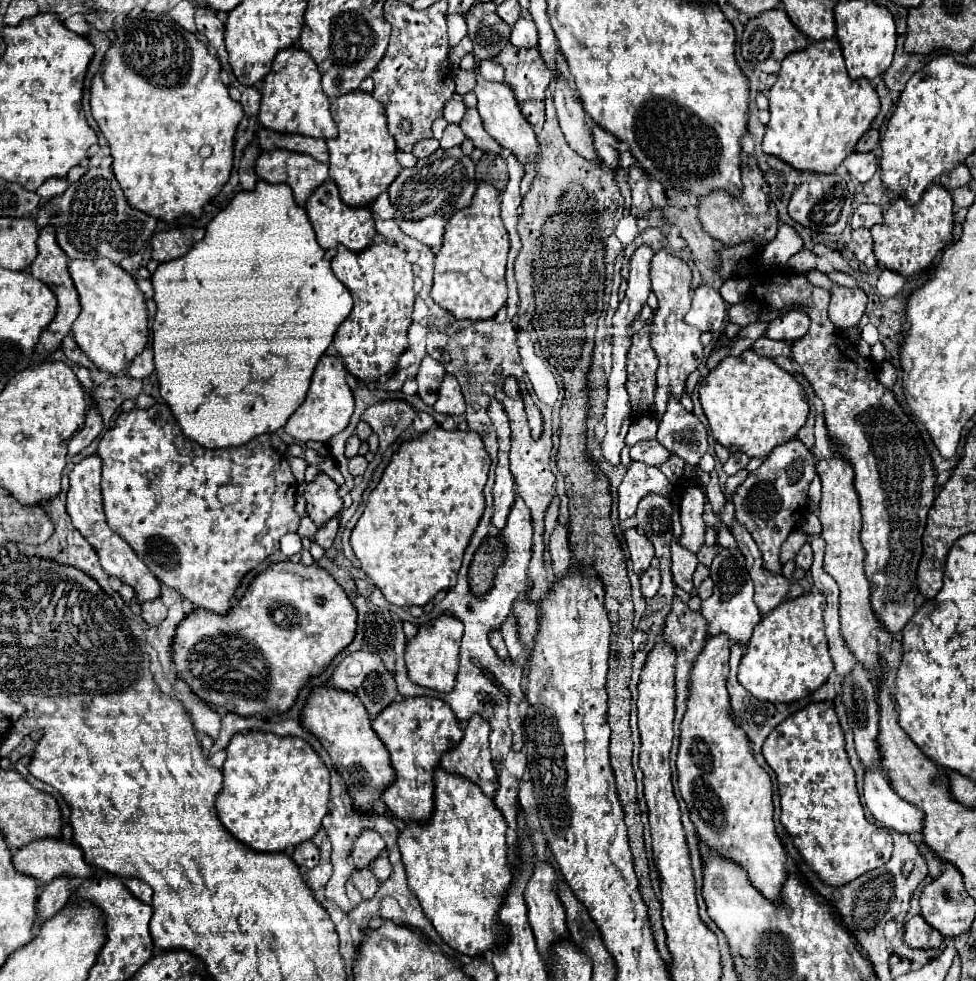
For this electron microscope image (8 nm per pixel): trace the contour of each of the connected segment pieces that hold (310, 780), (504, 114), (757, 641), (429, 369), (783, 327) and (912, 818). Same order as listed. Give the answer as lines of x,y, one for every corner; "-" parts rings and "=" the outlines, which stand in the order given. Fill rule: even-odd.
264,731
234,735
226,751
224,789
216,801
222,825
236,839
264,853
310,841
322,827
330,799
330,773
316,751
304,739
=
478,67
474,69
476,73
476,87
474,87
474,93
478,97
478,113
480,113
480,119
484,123
484,129
488,131
488,135
492,135
504,149
510,149
520,163
524,163
526,167
526,173
524,173
524,179
522,179
522,185
520,185
520,191
522,195
526,195
526,191
530,189
530,183
534,179
534,165
536,165
536,155
538,155
538,141
536,141
536,135
532,131
532,125
526,121
526,117
522,115
520,107
518,107
518,99
514,95
514,91
510,87
506,87
506,83
492,83
492,81
486,81
=
812,591
798,599
788,599
770,611
754,627
752,639
746,645
746,653
740,661
738,681
754,697
772,703
798,701
820,685
826,683
828,675
834,671
834,663
828,653
828,643
824,637
824,595
=
428,355
422,359
416,381
418,381
418,387
420,387
418,395
426,405
436,403
438,389
440,389
440,383
442,383
444,375
446,375
446,369
442,367
442,363
438,363
436,359
432,359
=
790,311
782,317
776,317
766,327
766,337
776,341
796,341
810,327
810,319
804,311
=
866,767
864,799
872,817
884,827
906,835
922,833
922,809
912,807
912,803
896,795
878,767

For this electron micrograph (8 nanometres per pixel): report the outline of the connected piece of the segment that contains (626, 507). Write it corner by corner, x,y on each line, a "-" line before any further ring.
634,461
618,487
618,517
620,521
635,514
637,505
648,493
668,493
670,481
658,467
648,467
640,461

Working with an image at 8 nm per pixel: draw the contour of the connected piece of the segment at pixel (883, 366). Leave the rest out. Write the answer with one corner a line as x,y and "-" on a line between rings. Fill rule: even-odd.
888,361
880,363
880,373
878,373
878,381
886,387
892,387
896,383
896,367

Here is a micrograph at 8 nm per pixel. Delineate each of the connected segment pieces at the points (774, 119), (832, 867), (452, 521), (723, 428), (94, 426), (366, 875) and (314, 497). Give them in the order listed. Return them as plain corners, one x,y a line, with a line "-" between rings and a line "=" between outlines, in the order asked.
836,39
814,41
806,51
790,53
774,87
768,91
770,123
762,139
762,151
778,157
798,171
834,173
854,151
858,139
870,129
880,111
880,101
866,79
850,79
=
810,703
802,711
790,715
766,737
762,755
766,763
774,769
780,785
780,805
782,805
780,821
784,829
790,833
804,861
810,865
814,873
818,873
818,877
826,885
832,885
832,887
846,885
856,877
884,865
890,859
892,835
888,833
888,829
882,829
870,823
864,815
858,789
856,789
856,777
844,749
844,733
832,705
=
432,427
420,437
406,441
394,453
378,487
370,493
366,509
358,519
350,543
362,565
362,571
382,591
388,603
398,607
424,607
436,593
454,587
464,549
484,513
484,485
488,479
490,457
482,437
474,431
444,431
=
752,349
740,357
722,359
708,373
704,385
698,387
698,393
710,431
732,453
742,451
748,457
768,457
774,447
796,437
810,413
802,385
772,359
756,355
=
90,407
88,413
86,413
86,423
84,423
84,427
82,427
82,429
70,439
70,443
68,443
68,455
76,455
76,453
80,453
84,447
88,447
88,445
100,435
102,427
104,427
104,423
102,423
102,417
100,417
98,409
=
354,869
352,881
354,881
354,885
358,887
358,891
362,893
364,899
372,899
372,897
376,895
378,887
382,885
382,883
374,877
374,873
372,873
370,869
362,869
362,871
360,871
360,869
=
320,473
308,487
306,487
306,513
316,523
316,527
322,527
332,517
336,517
342,509
342,499
338,497
338,485
324,473

